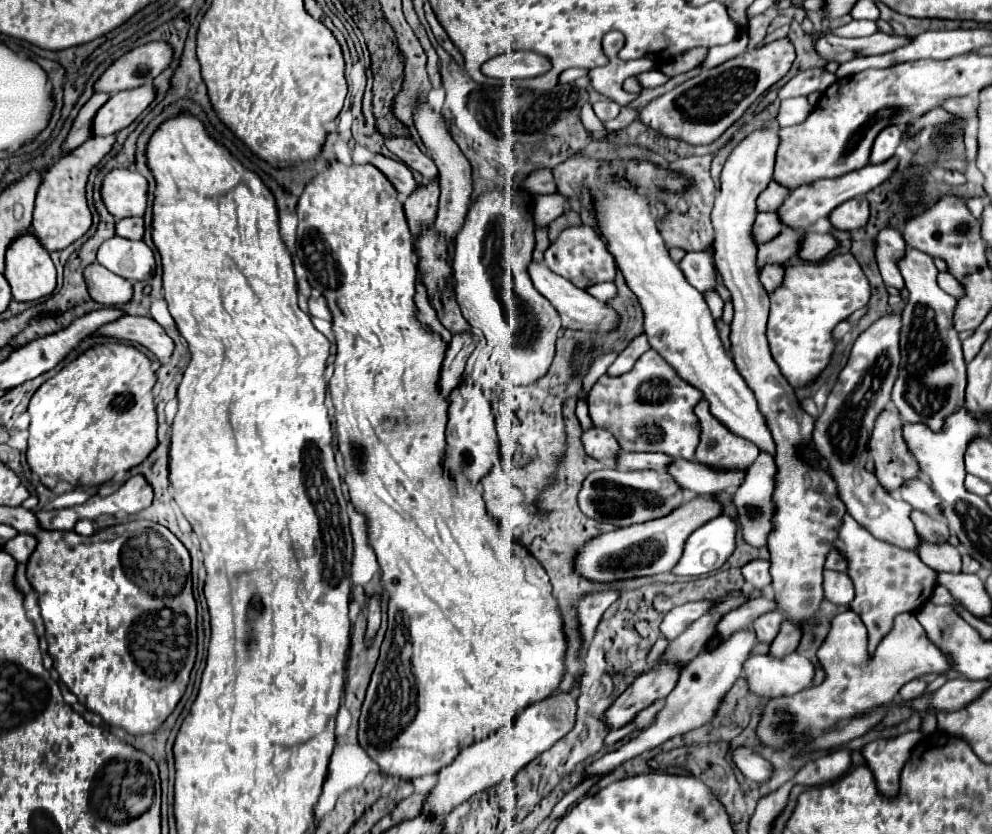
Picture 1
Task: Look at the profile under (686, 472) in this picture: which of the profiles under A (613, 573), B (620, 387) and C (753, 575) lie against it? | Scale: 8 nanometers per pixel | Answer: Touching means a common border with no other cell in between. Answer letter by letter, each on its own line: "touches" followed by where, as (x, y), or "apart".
A: touches (704, 494)
B: touches (683, 458)
C: apart

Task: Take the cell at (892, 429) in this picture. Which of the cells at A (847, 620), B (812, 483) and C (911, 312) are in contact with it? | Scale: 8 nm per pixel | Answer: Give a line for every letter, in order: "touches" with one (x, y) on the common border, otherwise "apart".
A: apart
B: apart
C: touches (898, 413)

